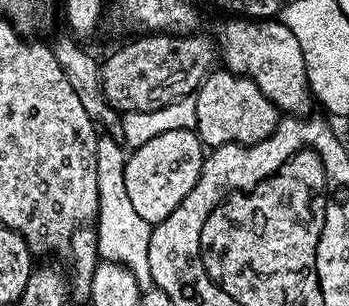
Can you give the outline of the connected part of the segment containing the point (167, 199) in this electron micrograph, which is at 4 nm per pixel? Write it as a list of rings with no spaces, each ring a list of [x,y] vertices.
[[[191,128],[186,130],[166,130],[166,134],[157,134],[150,142],[131,149],[124,164],[124,196],[132,207],[131,215],[153,226],[160,224],[174,210],[178,202],[194,190],[202,174],[206,149],[200,143],[200,137]]]

